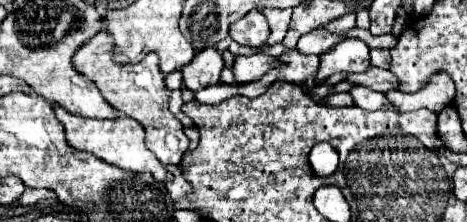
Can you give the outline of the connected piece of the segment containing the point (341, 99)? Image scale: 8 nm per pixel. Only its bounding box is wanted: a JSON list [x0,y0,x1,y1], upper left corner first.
[320,93,354,107]

